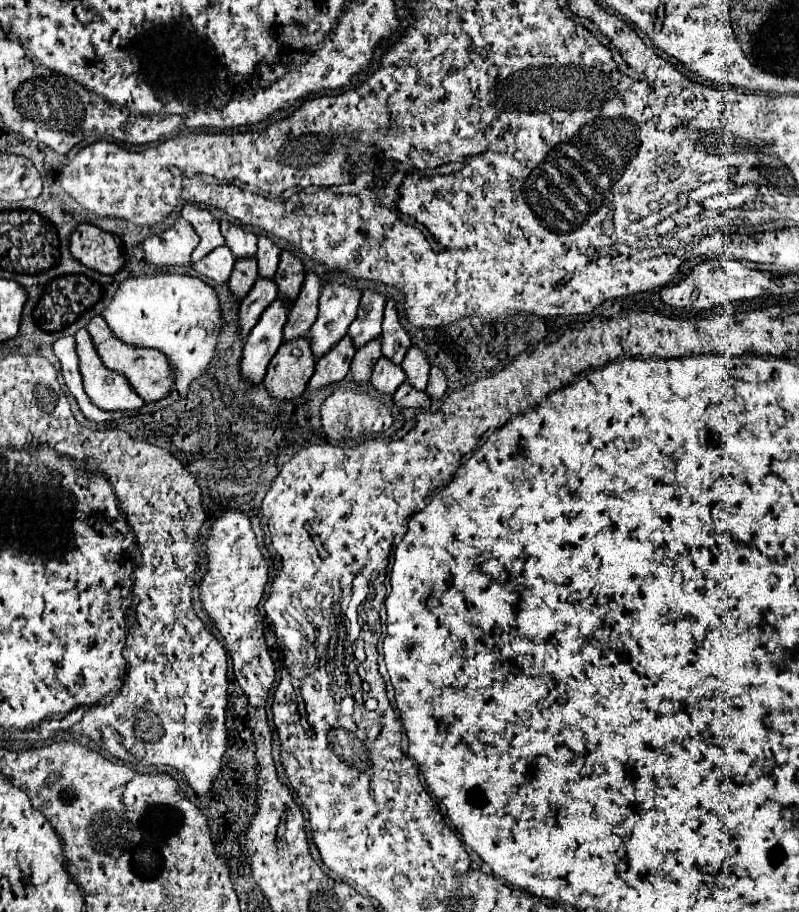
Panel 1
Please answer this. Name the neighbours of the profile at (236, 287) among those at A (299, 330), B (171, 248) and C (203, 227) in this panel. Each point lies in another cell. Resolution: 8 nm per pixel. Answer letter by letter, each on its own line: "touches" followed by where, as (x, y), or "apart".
A: apart
B: apart
C: apart

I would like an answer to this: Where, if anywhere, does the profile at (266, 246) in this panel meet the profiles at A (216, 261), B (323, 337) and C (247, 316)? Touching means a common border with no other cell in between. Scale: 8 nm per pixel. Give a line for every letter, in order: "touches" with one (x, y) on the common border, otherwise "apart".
A: apart
B: apart
C: touches (265, 277)

